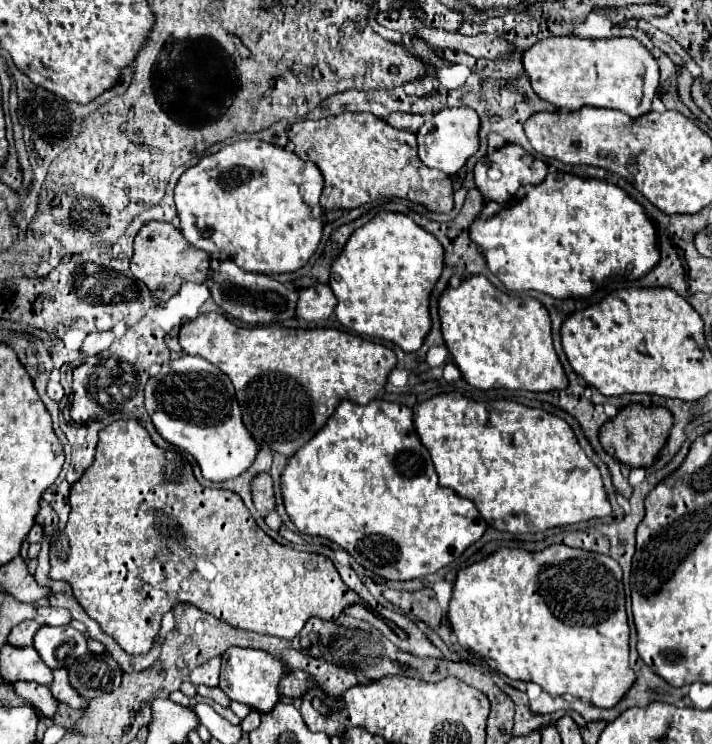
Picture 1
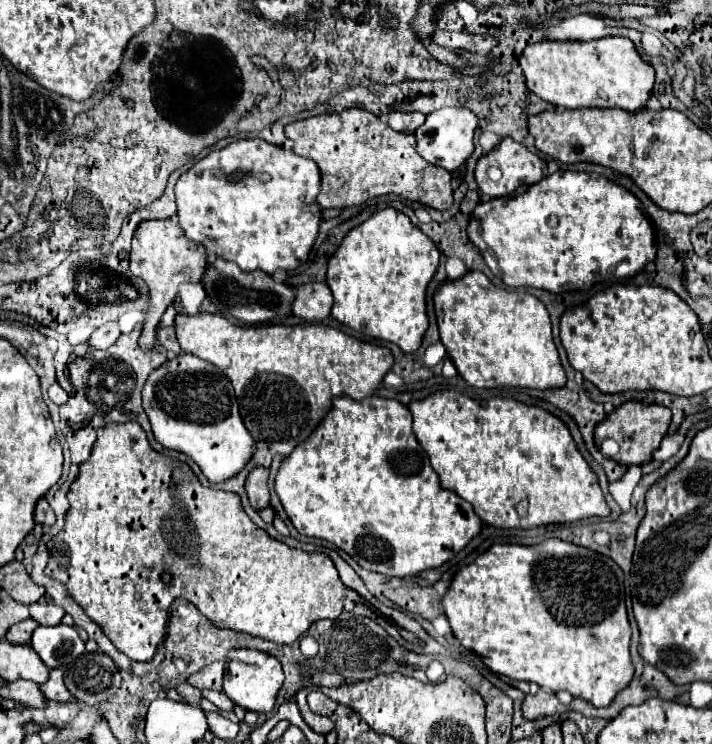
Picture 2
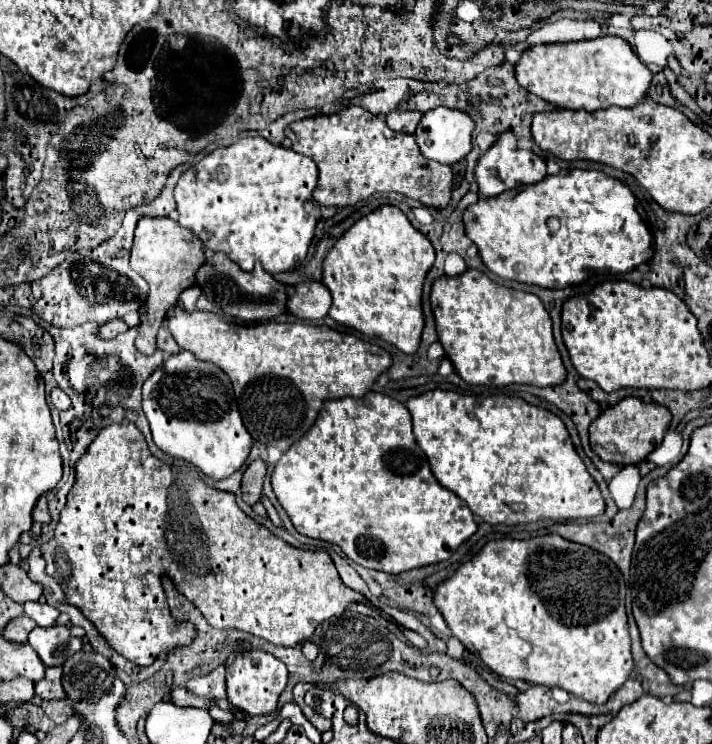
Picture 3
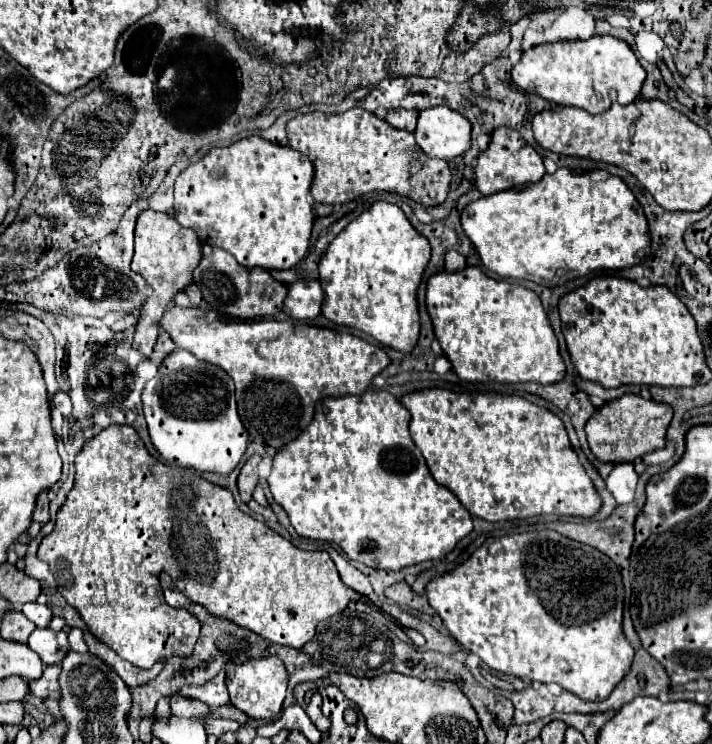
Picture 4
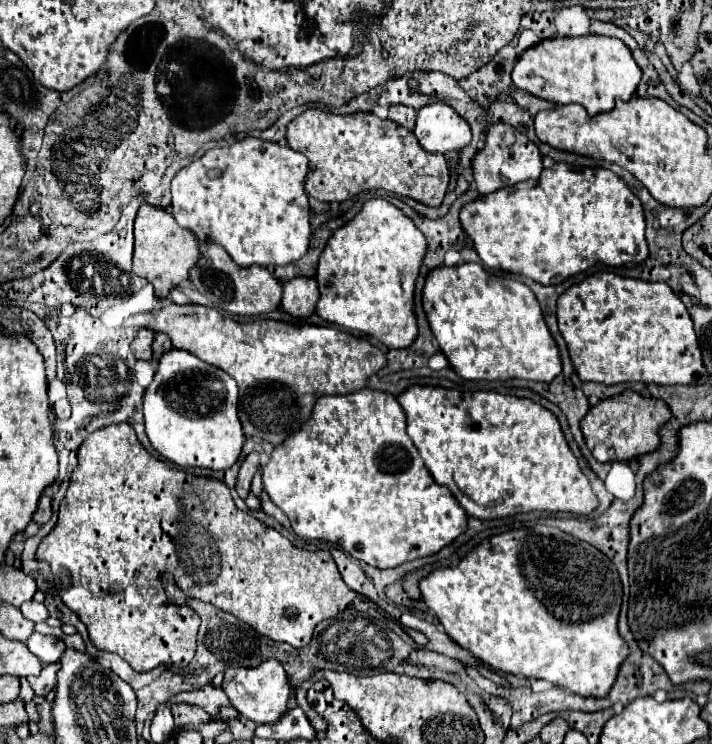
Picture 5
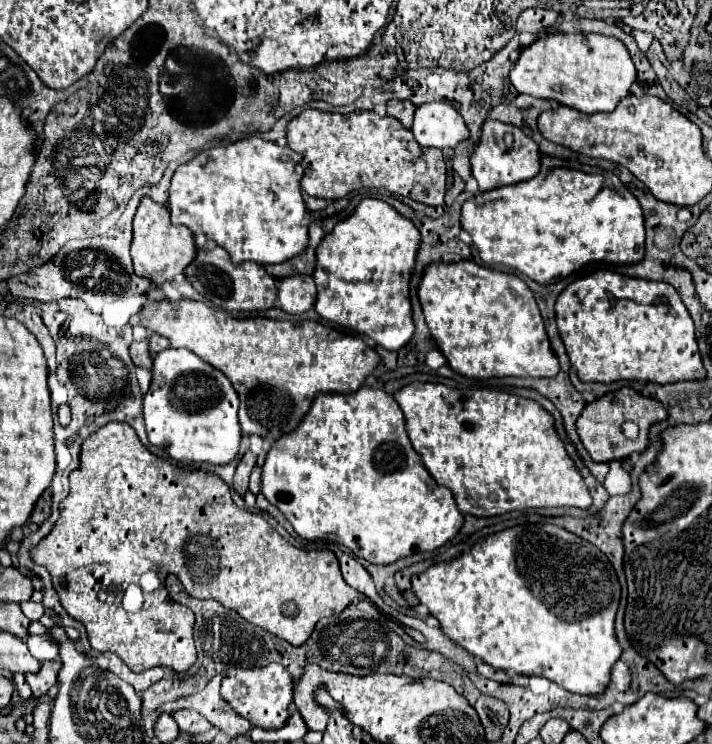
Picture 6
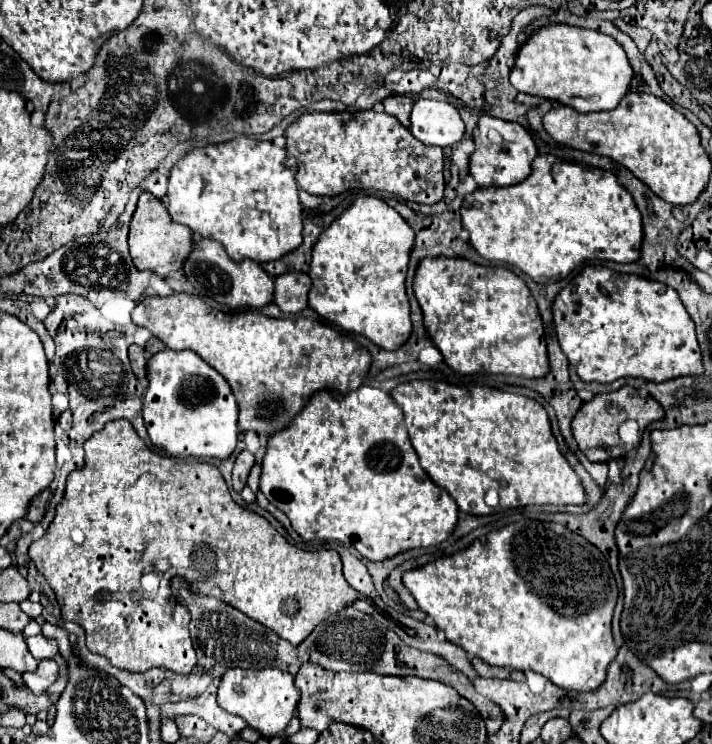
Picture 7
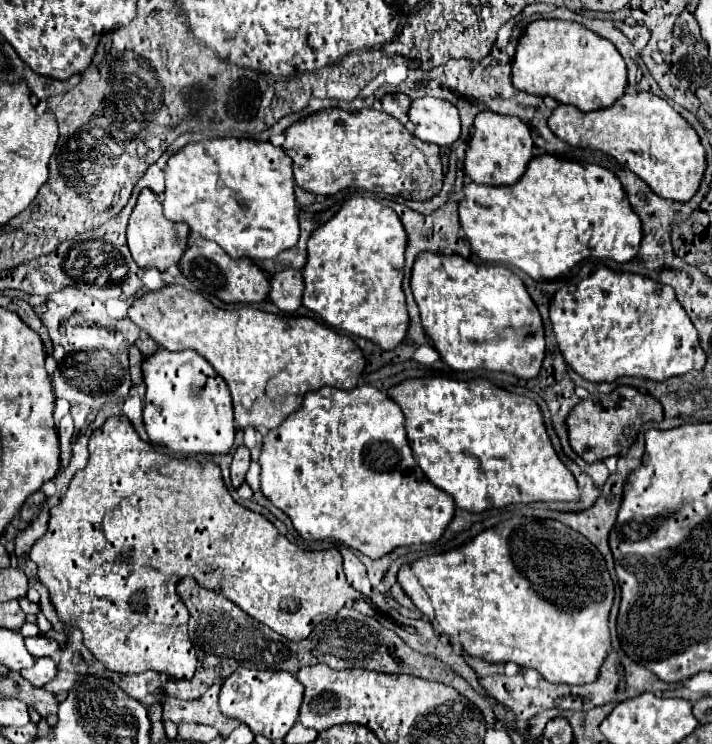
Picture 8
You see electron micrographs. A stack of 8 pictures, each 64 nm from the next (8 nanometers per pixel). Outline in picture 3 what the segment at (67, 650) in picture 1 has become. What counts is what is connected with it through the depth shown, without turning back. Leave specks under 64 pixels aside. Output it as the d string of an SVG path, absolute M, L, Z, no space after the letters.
M36 626L30 632L28 644L38 652L40 660L46 666L62 666L70 656L82 650L82 640L72 638L68 626L52 626L52 628Z

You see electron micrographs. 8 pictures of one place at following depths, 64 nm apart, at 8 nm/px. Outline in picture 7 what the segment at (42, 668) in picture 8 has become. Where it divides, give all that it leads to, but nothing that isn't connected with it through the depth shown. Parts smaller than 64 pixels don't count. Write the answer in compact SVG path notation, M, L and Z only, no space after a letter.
M44 660L38 664L38 670L24 672L24 682L34 694L44 694L58 678L60 664L56 660Z

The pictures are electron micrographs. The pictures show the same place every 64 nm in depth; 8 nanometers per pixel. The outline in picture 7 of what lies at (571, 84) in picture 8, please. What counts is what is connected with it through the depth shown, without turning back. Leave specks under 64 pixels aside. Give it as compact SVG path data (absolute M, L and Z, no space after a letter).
M550 24L532 34L518 50L510 84L522 94L556 100L578 112L602 112L618 106L630 88L632 76L628 56L614 38L586 28Z

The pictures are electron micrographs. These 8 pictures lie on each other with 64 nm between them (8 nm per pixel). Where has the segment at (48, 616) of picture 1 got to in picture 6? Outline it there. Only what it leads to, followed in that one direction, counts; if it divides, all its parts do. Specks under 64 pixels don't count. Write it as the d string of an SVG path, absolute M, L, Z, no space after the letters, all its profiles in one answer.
M32 600L22 602L20 608L22 608L22 612L24 612L24 616L26 616L28 620L40 620L42 614L44 614L44 606L38 604L38 602L32 602Z

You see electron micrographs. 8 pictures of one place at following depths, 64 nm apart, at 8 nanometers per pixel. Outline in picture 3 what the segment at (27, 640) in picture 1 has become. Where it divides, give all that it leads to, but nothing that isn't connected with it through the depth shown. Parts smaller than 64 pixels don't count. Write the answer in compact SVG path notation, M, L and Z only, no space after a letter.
M24 616L24 618L12 620L12 622L4 628L2 636L4 636L6 640L10 640L10 642L26 642L26 640L28 640L28 634L30 634L34 628L36 628L36 622L34 622L32 618L28 618L28 616Z

